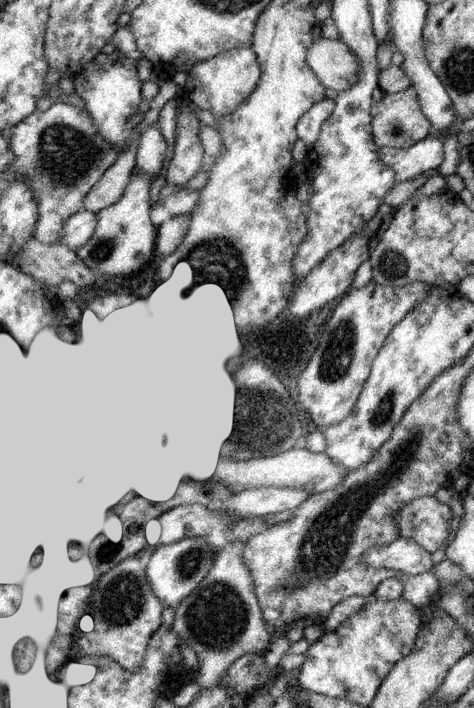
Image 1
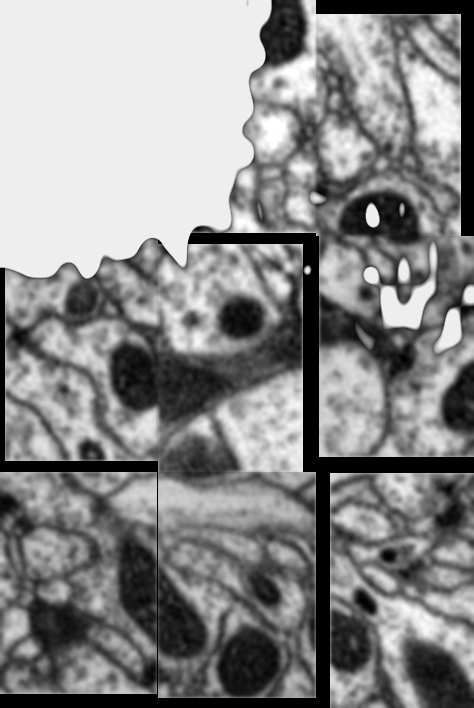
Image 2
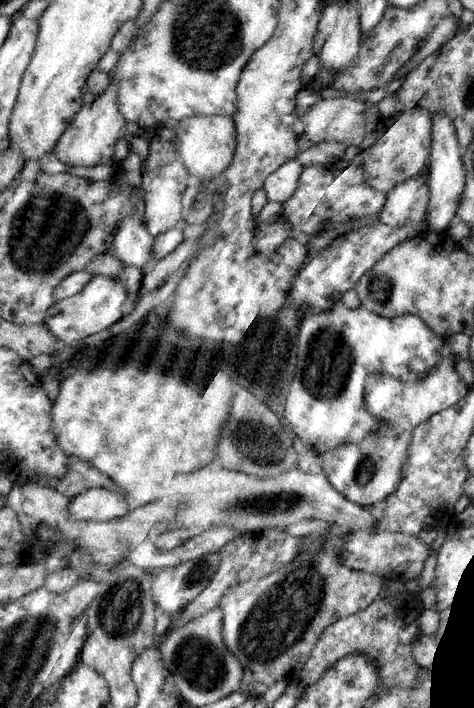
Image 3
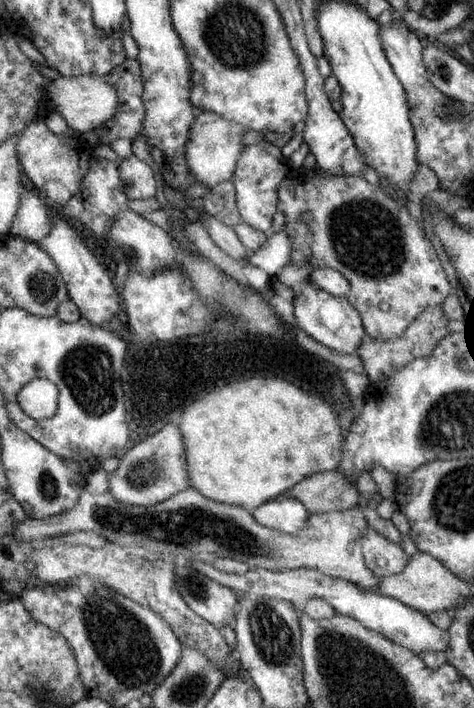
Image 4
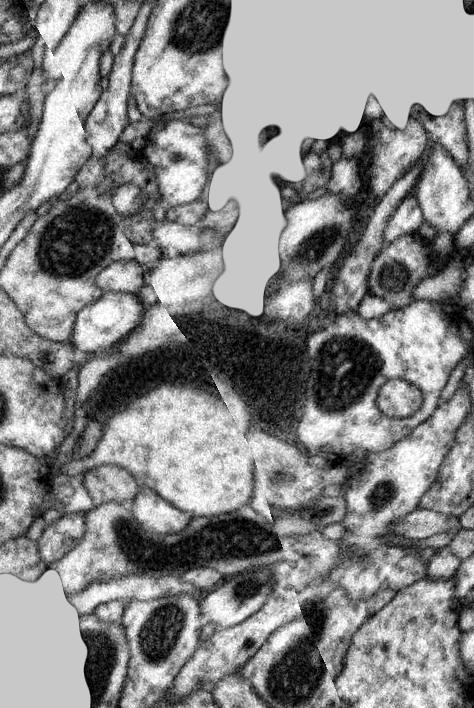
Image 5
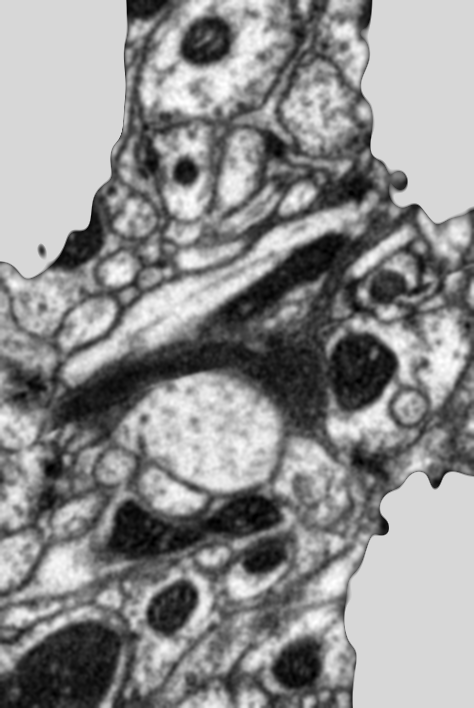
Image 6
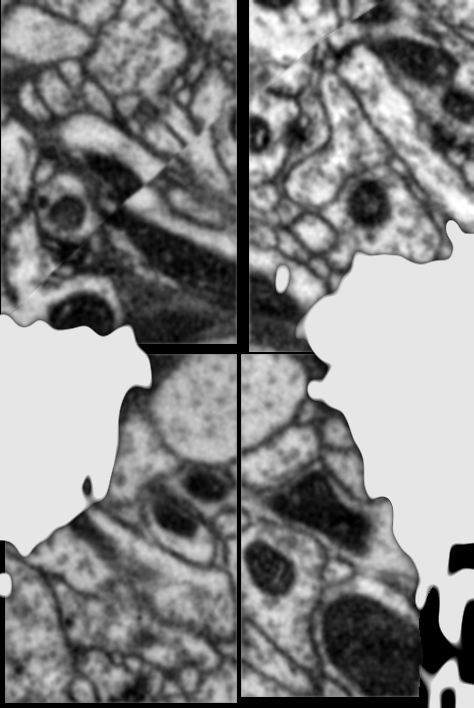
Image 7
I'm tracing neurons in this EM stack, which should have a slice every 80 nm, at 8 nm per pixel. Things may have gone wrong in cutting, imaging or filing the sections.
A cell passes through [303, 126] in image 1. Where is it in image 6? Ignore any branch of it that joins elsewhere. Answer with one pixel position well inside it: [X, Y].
[299, 197]

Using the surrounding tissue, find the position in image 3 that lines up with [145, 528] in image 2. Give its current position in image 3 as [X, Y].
[306, 524]

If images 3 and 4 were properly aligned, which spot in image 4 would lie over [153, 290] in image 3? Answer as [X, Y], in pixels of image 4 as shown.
[262, 289]

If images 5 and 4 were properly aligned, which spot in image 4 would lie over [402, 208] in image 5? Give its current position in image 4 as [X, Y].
[36, 214]

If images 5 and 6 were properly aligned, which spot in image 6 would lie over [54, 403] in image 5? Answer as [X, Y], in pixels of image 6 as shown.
[39, 402]

